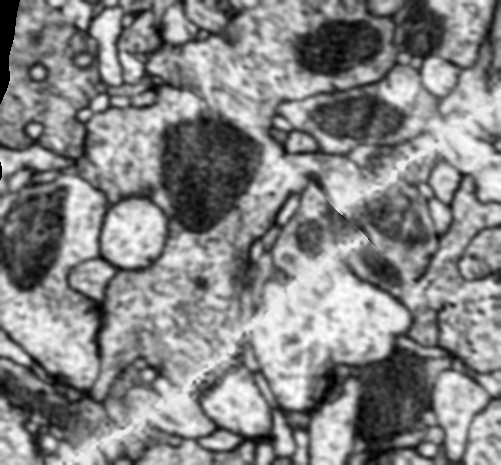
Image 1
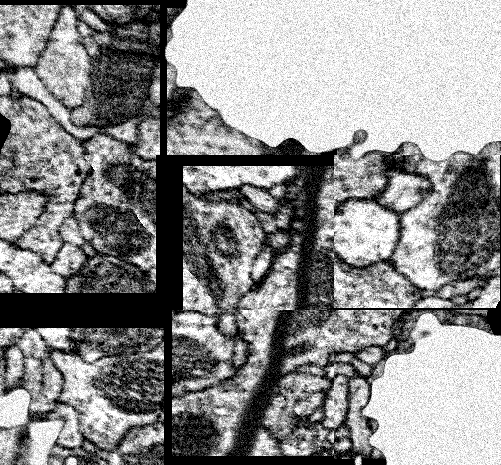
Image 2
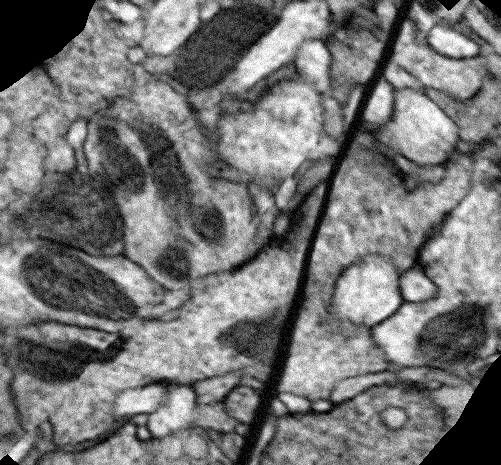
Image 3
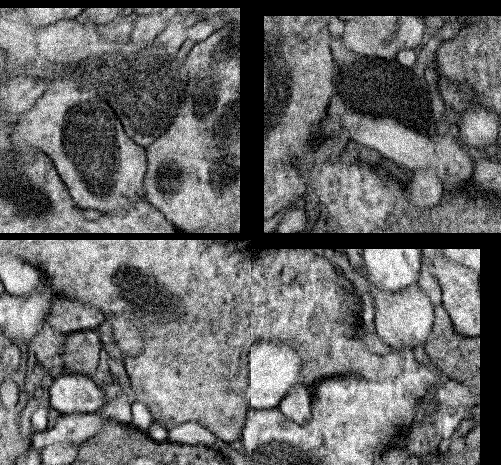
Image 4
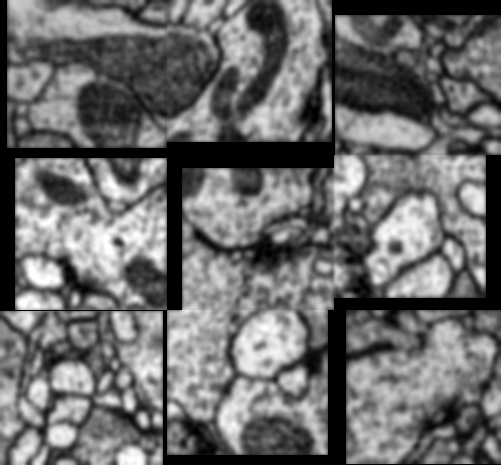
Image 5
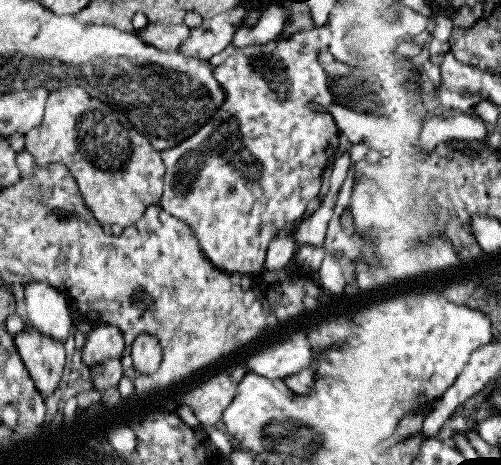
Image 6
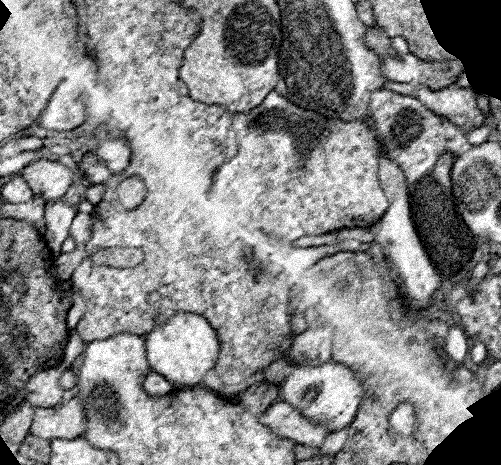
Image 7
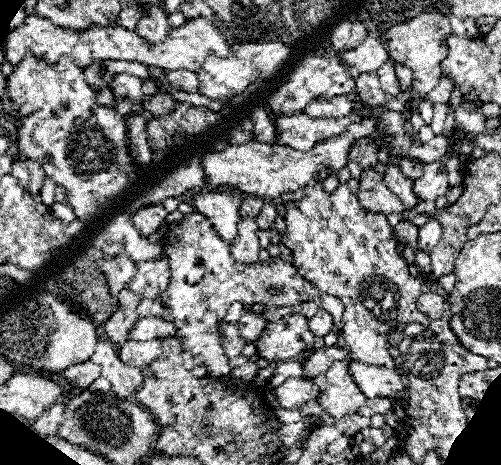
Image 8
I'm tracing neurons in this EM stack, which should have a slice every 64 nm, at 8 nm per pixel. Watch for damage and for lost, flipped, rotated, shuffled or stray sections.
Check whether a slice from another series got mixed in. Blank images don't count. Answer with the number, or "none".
8

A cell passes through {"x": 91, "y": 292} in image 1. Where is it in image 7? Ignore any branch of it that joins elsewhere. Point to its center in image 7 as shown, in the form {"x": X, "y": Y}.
{"x": 154, "y": 386}

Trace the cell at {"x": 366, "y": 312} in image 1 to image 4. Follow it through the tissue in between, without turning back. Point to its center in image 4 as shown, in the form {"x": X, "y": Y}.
{"x": 355, "y": 197}

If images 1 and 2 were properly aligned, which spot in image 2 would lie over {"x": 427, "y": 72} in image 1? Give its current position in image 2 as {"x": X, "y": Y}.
{"x": 75, "y": 428}

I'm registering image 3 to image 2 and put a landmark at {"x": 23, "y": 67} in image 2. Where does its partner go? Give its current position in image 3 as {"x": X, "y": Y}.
{"x": 136, "y": 5}

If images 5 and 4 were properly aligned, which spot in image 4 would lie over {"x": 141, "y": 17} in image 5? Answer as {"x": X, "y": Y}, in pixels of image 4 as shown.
{"x": 116, "y": 32}

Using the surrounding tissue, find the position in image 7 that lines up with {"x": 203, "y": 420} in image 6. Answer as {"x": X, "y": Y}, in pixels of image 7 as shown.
{"x": 79, "y": 331}

